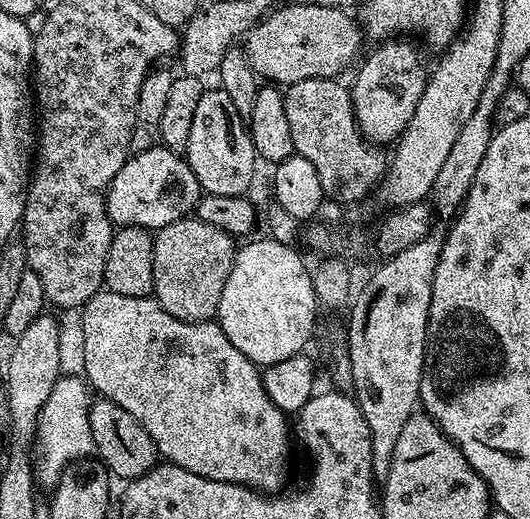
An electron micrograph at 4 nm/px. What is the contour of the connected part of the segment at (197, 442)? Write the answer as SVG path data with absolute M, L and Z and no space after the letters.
M102 290L94 294L88 302L85 303L84 307L80 309L79 315L81 315L81 328L79 324L79 347L83 352L83 362L85 363L83 376L87 381L88 387L92 389L98 397L107 399L117 406L123 407L127 410L131 417L135 418L136 422L139 422L140 426L143 426L147 434L150 435L151 442L157 448L158 457L164 458L168 463L179 466L183 470L191 470L191 474L199 474L203 478L208 480L214 480L215 482L231 482L232 484L241 484L244 488L256 488L257 491L266 494L277 494L282 491L281 488L285 484L285 475L289 472L289 436L291 440L291 424L287 421L286 413L279 410L279 406L275 406L275 402L271 402L271 398L267 398L267 390L263 390L263 382L261 381L261 368L258 365L253 364L243 354L239 354L239 350L235 350L235 346L231 346L231 338L227 338L227 334L223 334L220 324L213 320L197 321L197 322L185 322L180 321L179 318L172 317L171 314L163 310L163 306L157 303L153 298L146 298L140 296L139 298L131 298L130 296L124 296L123 294L115 294L108 290Z

